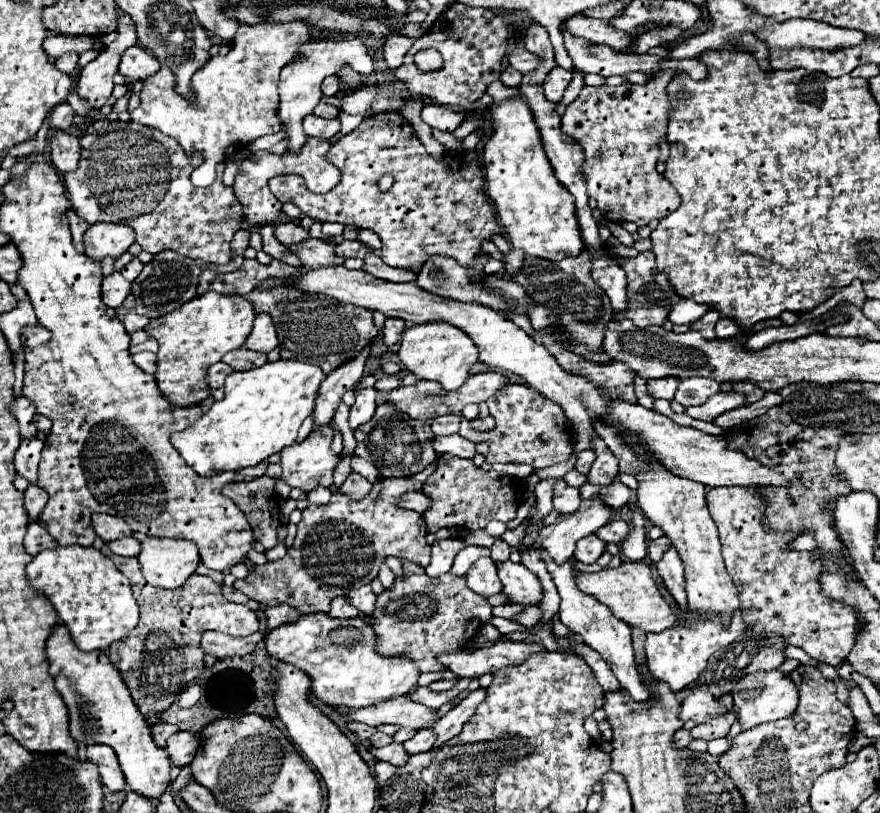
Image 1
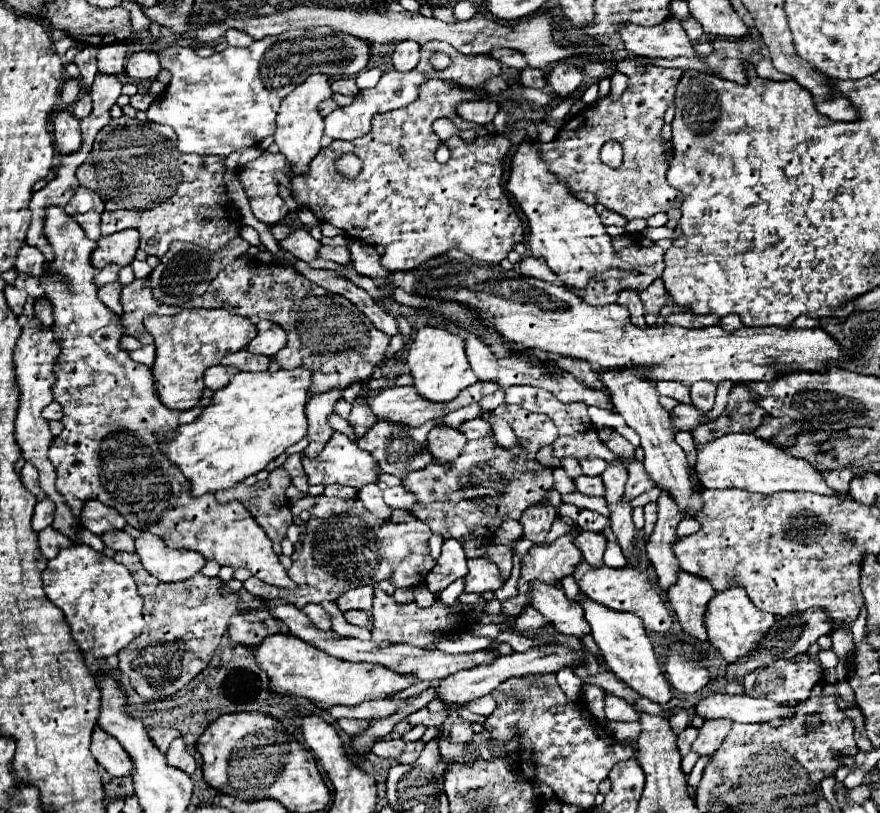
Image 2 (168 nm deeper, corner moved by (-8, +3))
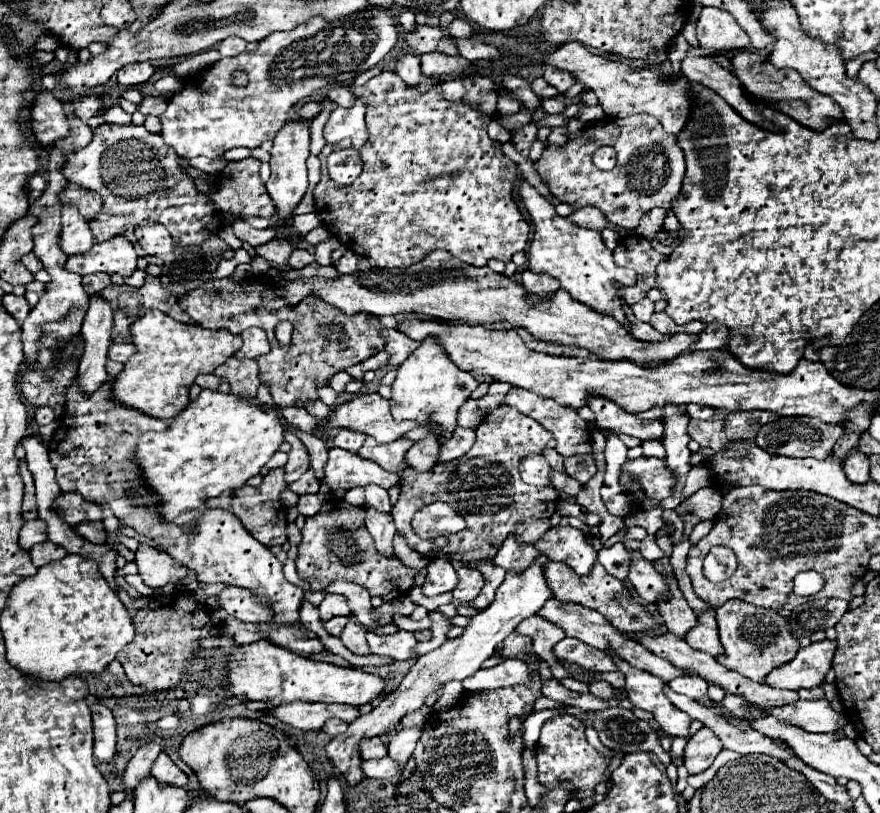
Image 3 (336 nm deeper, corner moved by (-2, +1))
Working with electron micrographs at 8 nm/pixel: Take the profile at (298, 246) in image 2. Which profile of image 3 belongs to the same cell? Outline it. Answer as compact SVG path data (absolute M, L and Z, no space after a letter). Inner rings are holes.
M274 238L274 240L270 240L270 242L262 244L262 246L258 246L258 248L256 248L256 254L262 256L264 260L268 260L270 264L280 264L280 266L282 266L282 264L288 262L292 250L294 250L292 242Z

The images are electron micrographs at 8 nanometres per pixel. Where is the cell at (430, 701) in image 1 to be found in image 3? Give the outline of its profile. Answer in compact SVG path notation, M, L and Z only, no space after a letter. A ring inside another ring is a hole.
M564 638L554 646L554 654L558 660L570 660L582 668L590 668L592 672L612 672L618 670L612 656L598 648L586 646L576 638Z

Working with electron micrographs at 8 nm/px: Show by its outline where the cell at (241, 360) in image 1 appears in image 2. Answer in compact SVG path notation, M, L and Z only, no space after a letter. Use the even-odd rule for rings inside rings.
M240 350L240 352L228 354L222 360L222 364L236 366L238 370L246 370L246 372L262 372L262 370L268 370L270 358L268 356L262 356L262 354L252 354L248 350Z

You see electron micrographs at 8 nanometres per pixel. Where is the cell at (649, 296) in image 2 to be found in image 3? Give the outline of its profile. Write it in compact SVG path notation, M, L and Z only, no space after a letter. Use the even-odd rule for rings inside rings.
M644 298L644 300L640 300L638 304L632 306L632 312L634 312L634 316L636 316L640 322L648 322L650 316L654 314L654 302L652 302L650 298Z

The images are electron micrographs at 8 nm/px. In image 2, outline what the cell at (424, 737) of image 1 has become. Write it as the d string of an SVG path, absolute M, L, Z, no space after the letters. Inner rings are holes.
M416 740L416 742L408 742L406 744L406 748L404 748L404 754L396 760L396 762L414 762L418 756L420 756L420 752L424 750L424 742L422 740Z

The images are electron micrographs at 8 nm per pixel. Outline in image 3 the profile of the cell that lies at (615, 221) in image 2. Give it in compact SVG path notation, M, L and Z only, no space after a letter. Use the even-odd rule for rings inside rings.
M582 208L582 210L572 212L568 218L570 218L570 222L590 228L590 230L604 230L608 226L608 222L602 218L598 208Z

